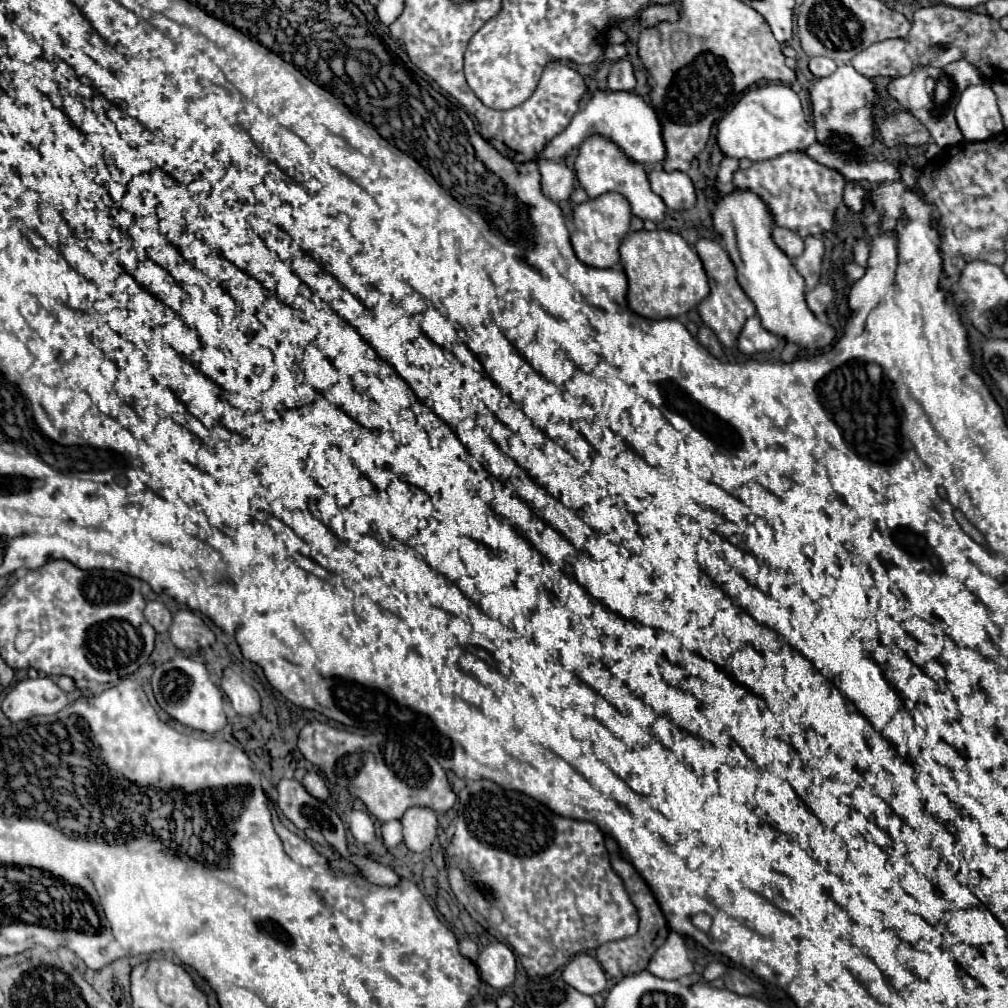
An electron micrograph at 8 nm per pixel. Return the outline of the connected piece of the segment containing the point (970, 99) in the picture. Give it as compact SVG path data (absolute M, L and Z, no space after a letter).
M985 83L971 85L961 93L955 115L957 115L957 123L959 123L959 129L965 137L965 141L985 141L985 139L999 135L1005 130L1001 113L997 109L997 97L995 97L993 89Z

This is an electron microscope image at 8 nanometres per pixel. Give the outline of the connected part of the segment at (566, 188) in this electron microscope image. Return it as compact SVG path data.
M539 161L539 173L541 173L541 187L545 197L549 197L555 203L569 199L573 191L575 173L565 163Z

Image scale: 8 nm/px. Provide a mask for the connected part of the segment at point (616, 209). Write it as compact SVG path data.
M603 193L601 197L587 199L585 203L575 205L573 209L573 223L575 231L570 240L575 255L579 261L583 261L589 267L607 269L619 263L619 245L623 237L629 233L629 221L631 221L631 209L623 195L619 193Z

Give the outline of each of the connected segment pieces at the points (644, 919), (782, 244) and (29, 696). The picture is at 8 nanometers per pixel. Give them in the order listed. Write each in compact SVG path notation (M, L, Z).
M607 837L605 843L607 843L609 853L611 853L613 869L615 869L615 871L619 873L619 877L623 879L623 883L625 883L625 887L627 887L627 893L629 893L631 901L635 903L637 911L641 913L641 925L639 925L639 931L637 931L635 935L625 937L625 939L619 939L619 941L603 943L603 945L599 947L599 963L603 965L603 969L605 969L611 977L621 979L621 977L625 977L625 975L639 973L639 971L643 971L643 969L647 967L647 963L649 963L651 955L655 953L655 949L659 949L659 945L663 945L663 941L667 939L667 935L669 935L669 925L667 925L667 921L665 921L665 917L663 917L659 905L657 905L653 893L649 891L647 883L641 879L641 875L639 875L627 861L623 861L623 859L619 857L619 849L617 849L615 841L613 841L611 837Z
M775 225L773 227L773 241L791 259L795 259L795 257L799 257L803 253L803 239L795 231L791 231L791 229Z
M49 677L23 679L3 699L1 709L13 721L27 721L37 715L53 715L69 703L67 695Z

